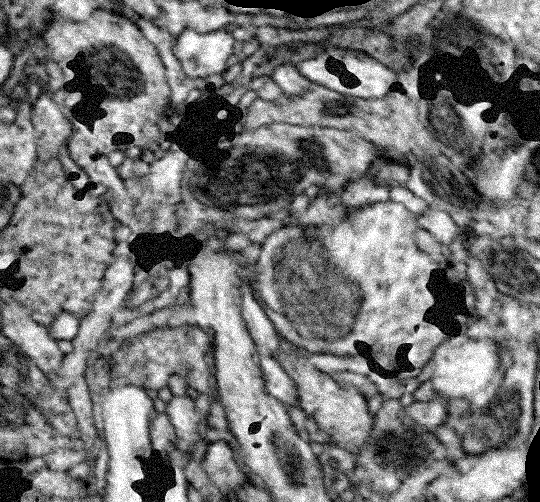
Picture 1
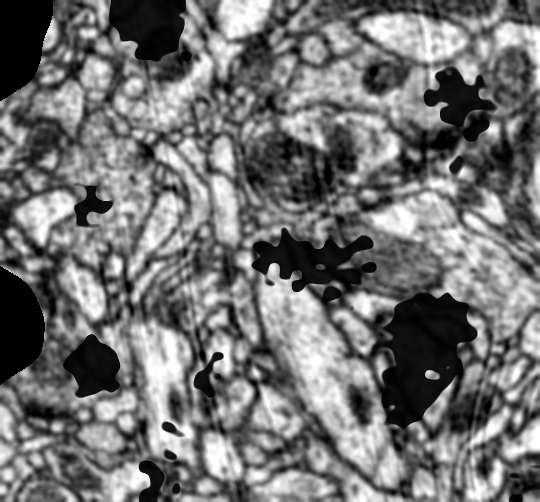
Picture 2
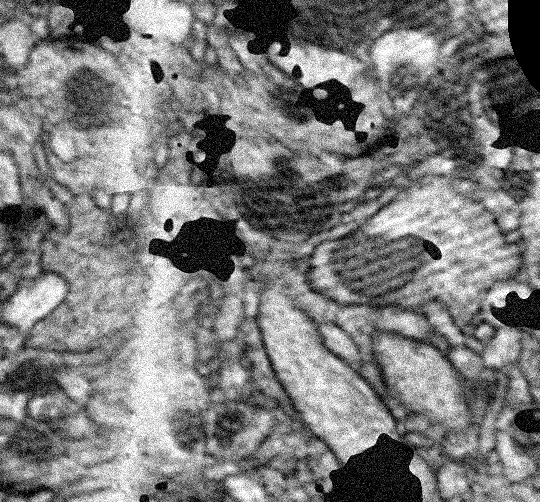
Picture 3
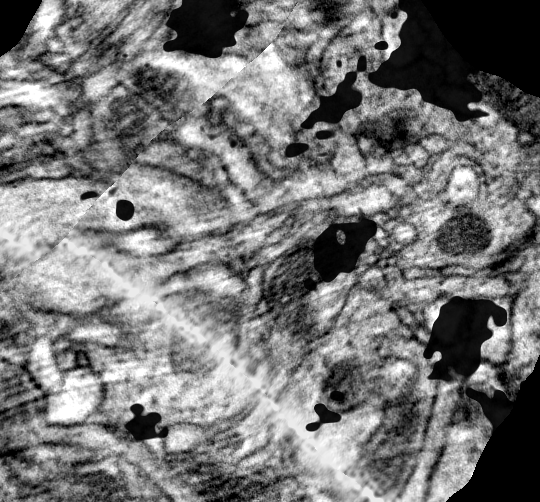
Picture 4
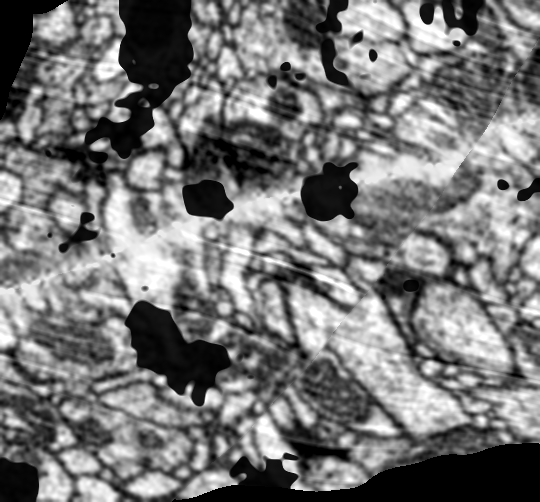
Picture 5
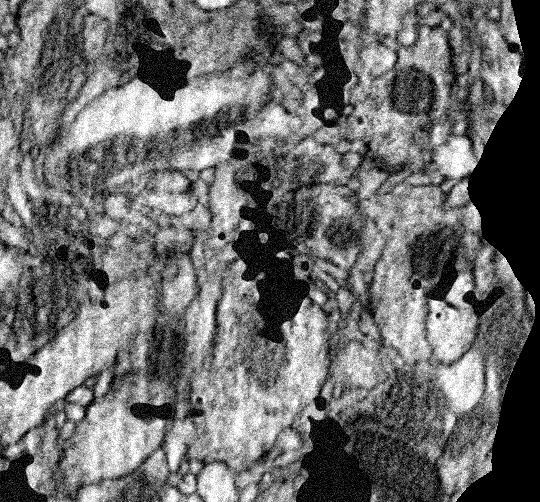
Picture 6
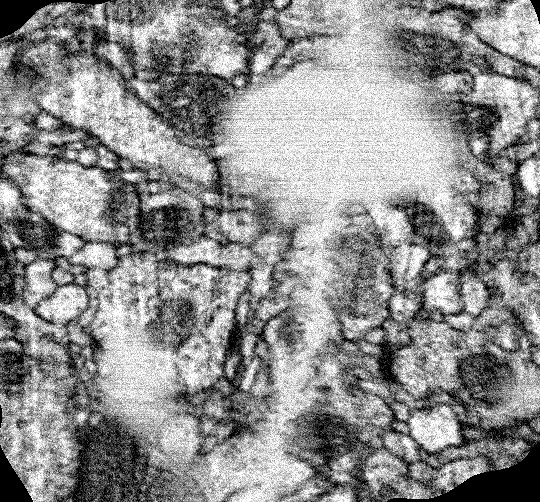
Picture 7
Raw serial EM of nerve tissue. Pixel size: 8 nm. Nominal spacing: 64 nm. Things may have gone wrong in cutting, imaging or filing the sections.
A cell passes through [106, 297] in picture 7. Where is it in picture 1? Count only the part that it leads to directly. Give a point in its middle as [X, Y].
[359, 295]

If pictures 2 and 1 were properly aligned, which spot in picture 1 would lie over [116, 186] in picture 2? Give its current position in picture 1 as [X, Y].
[69, 249]

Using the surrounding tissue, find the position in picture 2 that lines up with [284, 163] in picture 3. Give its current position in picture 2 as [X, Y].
[337, 136]

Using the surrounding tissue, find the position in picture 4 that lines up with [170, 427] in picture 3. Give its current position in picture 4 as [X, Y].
[164, 69]

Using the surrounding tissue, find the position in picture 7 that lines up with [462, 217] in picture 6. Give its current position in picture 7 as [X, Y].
[371, 445]

